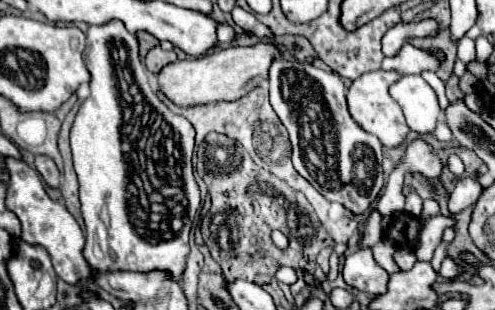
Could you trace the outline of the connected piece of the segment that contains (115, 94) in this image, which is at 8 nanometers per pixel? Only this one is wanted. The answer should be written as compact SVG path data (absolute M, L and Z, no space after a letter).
M111 21L101 27L91 25L83 59L91 73L91 95L79 107L71 129L73 163L79 177L87 235L83 255L95 271L165 271L173 281L181 281L189 255L191 221L201 205L199 187L191 169L195 129L185 117L171 113L159 101L157 93L151 91L147 69L139 59L137 37L129 33L121 21Z

